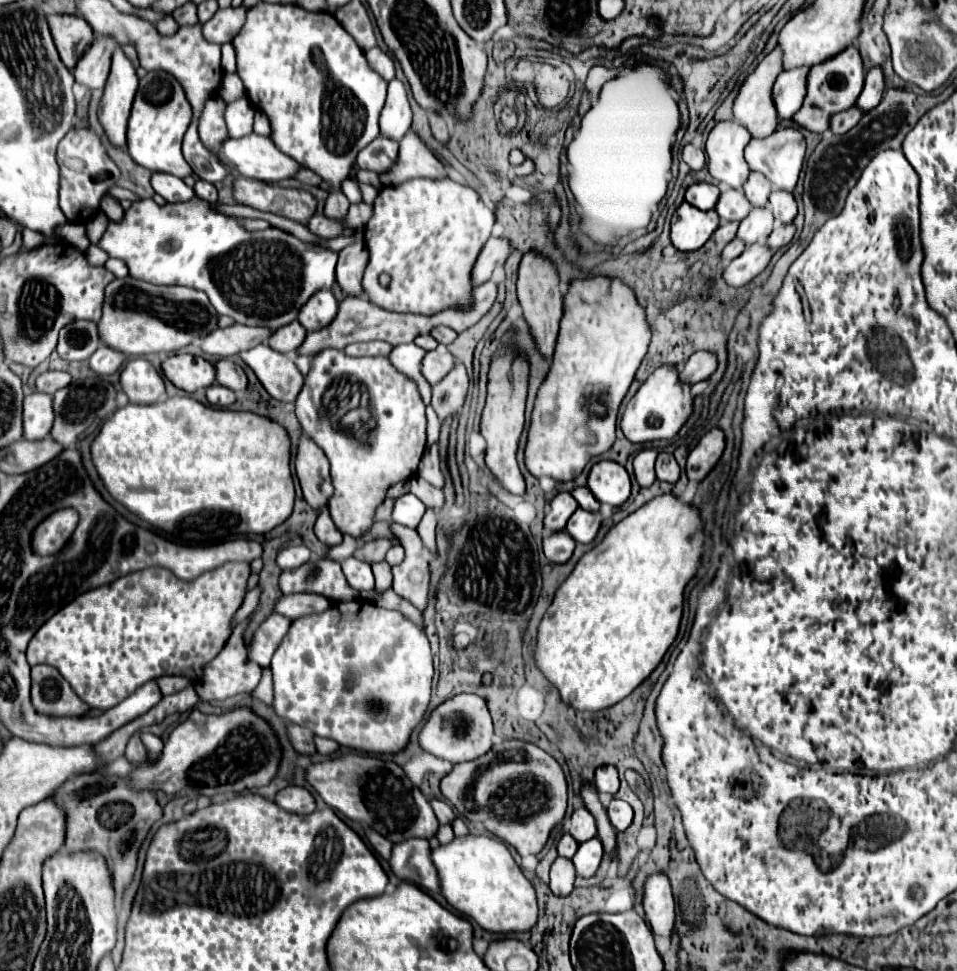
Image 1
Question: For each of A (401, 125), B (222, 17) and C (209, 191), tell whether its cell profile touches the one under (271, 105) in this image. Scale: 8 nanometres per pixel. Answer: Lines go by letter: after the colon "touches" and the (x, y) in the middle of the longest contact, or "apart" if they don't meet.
A: touches (382, 108)
B: touches (242, 25)
C: apart

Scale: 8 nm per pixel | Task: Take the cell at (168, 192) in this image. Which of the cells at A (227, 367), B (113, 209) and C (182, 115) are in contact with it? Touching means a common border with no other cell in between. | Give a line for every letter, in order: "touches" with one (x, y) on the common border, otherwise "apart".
A: apart
B: apart
C: touches (168, 172)

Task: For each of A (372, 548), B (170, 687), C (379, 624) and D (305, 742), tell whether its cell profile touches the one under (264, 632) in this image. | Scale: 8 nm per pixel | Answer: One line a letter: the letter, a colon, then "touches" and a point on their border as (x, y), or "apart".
A: apart
B: apart
C: touches (280, 644)
D: apart

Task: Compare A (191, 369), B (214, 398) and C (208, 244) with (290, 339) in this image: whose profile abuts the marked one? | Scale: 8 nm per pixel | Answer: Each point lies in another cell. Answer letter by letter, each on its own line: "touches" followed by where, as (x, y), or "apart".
A: apart
B: apart
C: touches (285, 325)

